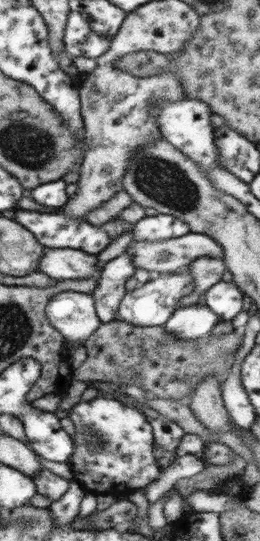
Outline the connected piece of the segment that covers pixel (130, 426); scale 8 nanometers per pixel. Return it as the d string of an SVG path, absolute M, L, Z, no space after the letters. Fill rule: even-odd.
M97 397L93 400L81 400L70 411L67 412L67 418L73 421L75 426L74 453L67 462L74 474L73 480L79 482L86 491L92 493L111 494L116 498L123 498L129 492L148 486L160 475L157 459L153 457L154 440L152 426L150 421L136 408L124 405L115 398ZM85 427L92 427L99 437L103 439L104 446L99 453L89 450L86 435L83 433Z

